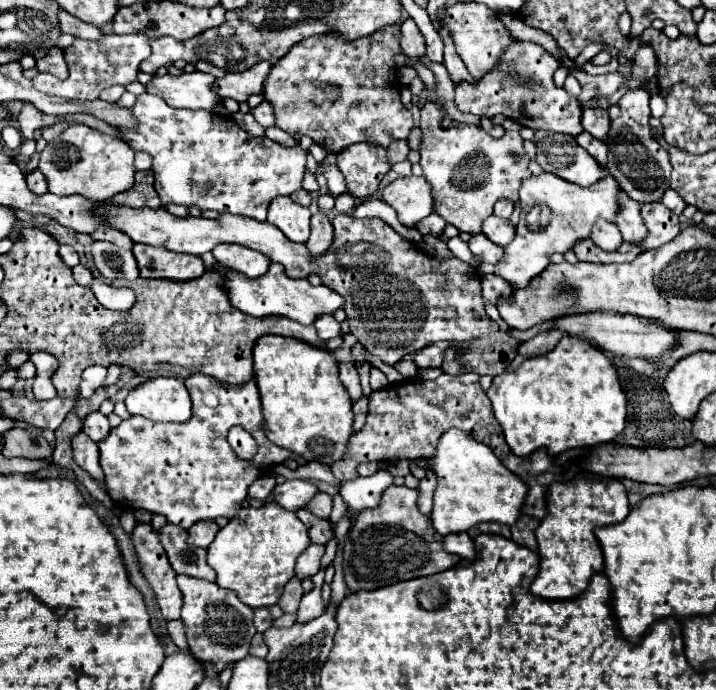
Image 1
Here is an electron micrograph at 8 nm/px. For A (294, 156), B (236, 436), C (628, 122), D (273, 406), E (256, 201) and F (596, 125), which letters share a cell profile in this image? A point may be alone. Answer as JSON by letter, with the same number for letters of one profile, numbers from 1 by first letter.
{"A":1,"B":2,"C":3,"D":4,"E":1,"F":5}

